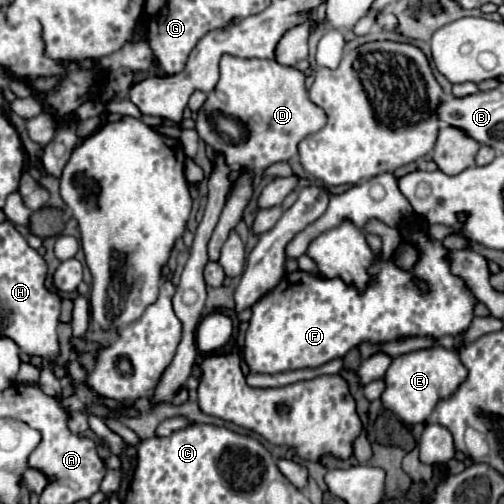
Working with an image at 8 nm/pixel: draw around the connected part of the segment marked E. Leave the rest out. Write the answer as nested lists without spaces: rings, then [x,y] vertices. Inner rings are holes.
[[[434,346],[428,350],[416,350],[410,354],[402,354],[392,360],[390,368],[384,374],[384,392],[380,396],[382,406],[394,412],[406,424],[420,424],[436,408],[438,400],[444,400],[454,394],[454,390],[464,382],[468,370],[462,366],[458,352],[446,350],[442,346]]]

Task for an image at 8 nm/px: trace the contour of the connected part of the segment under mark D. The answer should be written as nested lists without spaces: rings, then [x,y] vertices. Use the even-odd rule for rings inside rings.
[[[224,54],[220,60],[220,80],[216,88],[208,94],[202,110],[198,110],[196,114],[196,132],[200,140],[214,152],[224,154],[224,162],[228,166],[246,166],[250,170],[264,170],[270,164],[286,162],[292,156],[296,156],[298,142],[326,126],[326,114],[320,106],[316,106],[310,100],[304,84],[306,76],[286,80],[290,76],[294,78],[304,74],[292,66],[282,66],[276,60],[244,60]],[[228,116],[240,120],[246,126],[246,142],[232,144],[232,138],[226,132],[222,132],[220,118]],[[262,132],[264,144],[260,138]]]

